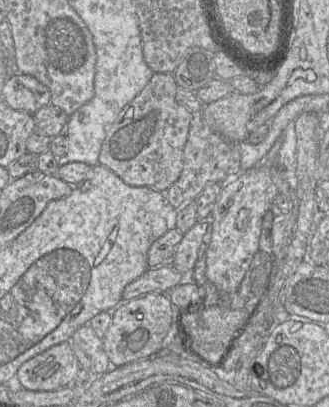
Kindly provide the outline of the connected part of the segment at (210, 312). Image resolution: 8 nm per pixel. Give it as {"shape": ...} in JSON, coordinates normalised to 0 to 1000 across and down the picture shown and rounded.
{"shape":[[[617,740],[602,752],[550,771],[544,813],[565,850],[590,867],[644,894],[681,885],[690,850],[714,843],[720,823],[742,806],[766,769],[739,759],[705,759],[687,749],[626,749]]]}

